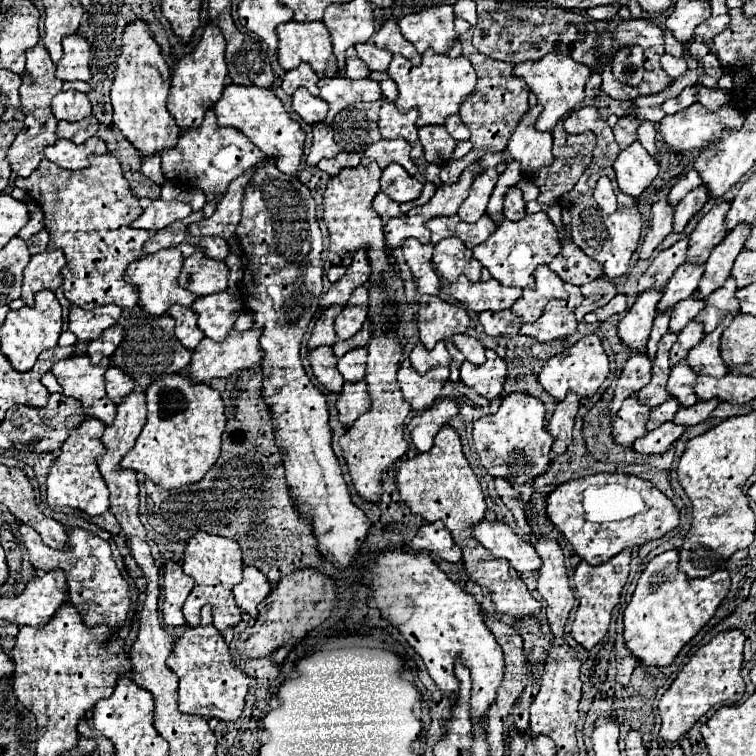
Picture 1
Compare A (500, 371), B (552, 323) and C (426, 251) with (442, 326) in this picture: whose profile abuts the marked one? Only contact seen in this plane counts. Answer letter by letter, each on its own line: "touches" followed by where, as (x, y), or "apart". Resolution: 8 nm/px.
A: apart
B: apart
C: touches (428, 294)

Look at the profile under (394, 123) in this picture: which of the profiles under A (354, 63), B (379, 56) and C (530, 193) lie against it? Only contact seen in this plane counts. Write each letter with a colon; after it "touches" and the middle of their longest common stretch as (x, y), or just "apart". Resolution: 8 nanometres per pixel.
A: apart
B: apart
C: apart

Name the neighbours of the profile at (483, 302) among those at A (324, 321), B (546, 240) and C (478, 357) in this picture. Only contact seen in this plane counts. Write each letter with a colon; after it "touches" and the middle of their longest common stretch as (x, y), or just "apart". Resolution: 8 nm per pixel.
A: apart
B: touches (506, 285)
C: apart

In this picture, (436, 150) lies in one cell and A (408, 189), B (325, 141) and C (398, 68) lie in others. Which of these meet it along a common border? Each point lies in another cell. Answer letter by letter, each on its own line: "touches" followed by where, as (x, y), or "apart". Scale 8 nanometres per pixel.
A: apart
B: apart
C: touches (431, 124)

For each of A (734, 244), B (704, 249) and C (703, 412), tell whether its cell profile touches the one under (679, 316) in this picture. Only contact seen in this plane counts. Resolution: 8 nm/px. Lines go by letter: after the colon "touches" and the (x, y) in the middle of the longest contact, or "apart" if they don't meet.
A: touches (698, 299)
B: apart
C: apart

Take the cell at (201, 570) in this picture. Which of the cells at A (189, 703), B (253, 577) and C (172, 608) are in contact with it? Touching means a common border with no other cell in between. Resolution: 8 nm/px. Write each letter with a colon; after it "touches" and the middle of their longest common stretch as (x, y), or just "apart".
A: touches (215, 626)
B: touches (233, 592)
C: touches (189, 592)

